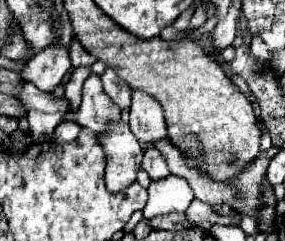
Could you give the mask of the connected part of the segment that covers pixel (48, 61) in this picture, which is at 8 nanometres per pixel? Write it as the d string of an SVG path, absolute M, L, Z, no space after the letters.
M48 46L30 58L30 62L20 70L20 76L26 82L34 82L34 86L38 86L42 92L54 92L70 66L66 48Z

